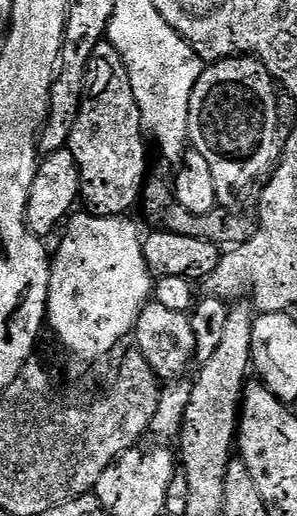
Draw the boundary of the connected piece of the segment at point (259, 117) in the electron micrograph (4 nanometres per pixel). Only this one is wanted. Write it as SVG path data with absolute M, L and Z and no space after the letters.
M247 54L244 56L230 56L227 60L216 60L207 63L202 69L200 78L196 82L196 86L192 90L192 98L188 102L188 134L190 139L188 141L189 147L195 152L204 154L204 158L208 161L208 170L212 170L212 183L216 186L216 198L218 199L219 205L223 209L233 209L233 204L237 202L242 196L242 191L261 174L262 171L265 173L267 169L275 163L276 160L276 148L274 152L274 143L280 140L278 135L278 98L279 93L276 89L276 81L261 60L255 58L253 55Z

